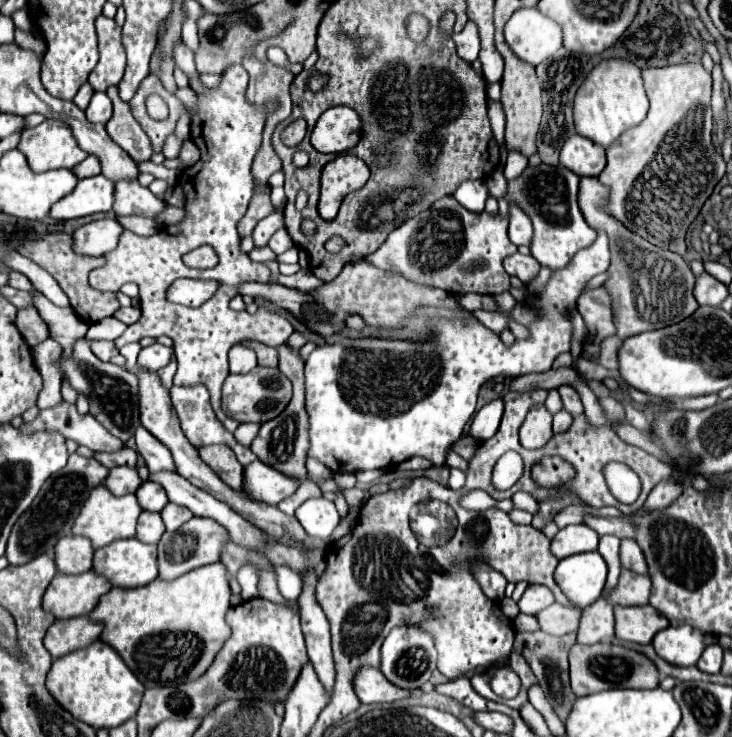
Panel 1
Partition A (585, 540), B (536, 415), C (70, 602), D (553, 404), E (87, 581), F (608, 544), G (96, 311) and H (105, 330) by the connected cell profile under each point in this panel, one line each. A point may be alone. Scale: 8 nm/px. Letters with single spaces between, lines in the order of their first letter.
A
B
C E
D
F
G
H

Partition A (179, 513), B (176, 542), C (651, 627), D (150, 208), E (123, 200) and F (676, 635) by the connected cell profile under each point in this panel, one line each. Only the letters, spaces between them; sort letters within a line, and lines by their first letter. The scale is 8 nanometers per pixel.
A
B
C
D E
F

